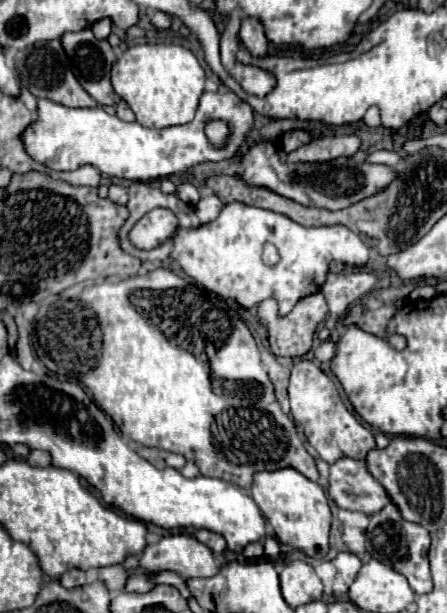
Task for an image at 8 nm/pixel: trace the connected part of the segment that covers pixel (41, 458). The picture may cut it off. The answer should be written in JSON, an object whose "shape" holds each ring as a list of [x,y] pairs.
{"shape":[[[32,450],[26,458],[26,462],[30,466],[50,466],[50,456],[48,452],[42,452],[42,450]]]}

